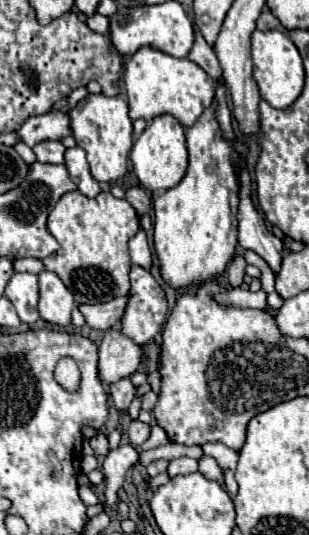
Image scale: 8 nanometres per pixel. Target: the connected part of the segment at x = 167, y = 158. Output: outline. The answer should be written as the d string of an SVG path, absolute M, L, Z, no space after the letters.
M169 113L155 117L143 135L135 141L131 149L131 161L135 175L149 191L165 191L175 187L187 171L187 147L185 147L185 127Z

